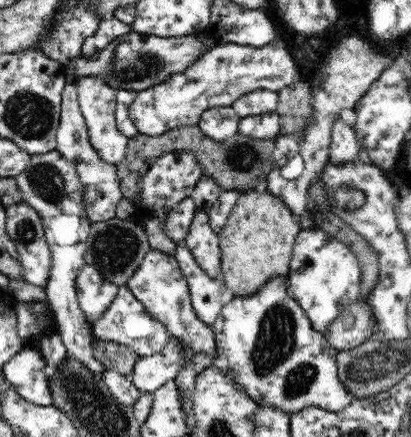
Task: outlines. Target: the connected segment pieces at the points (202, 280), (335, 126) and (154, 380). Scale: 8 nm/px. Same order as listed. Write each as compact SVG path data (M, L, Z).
M185 244L178 245L175 258L188 284L192 309L196 311L196 315L202 323L212 325L220 309L228 304L229 300L232 300L231 292L224 292L224 282L214 281L203 272L190 248L187 248Z
M338 116L331 126L329 164L341 165L362 157L355 129Z
M175 338L165 344L165 348L154 356L140 357L129 375L132 385L141 392L153 393L157 388L176 378L178 370L185 365L183 345Z

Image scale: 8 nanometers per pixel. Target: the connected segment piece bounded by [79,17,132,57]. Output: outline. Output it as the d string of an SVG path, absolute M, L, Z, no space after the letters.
M105 18L99 24L99 29L92 36L85 38L79 56L95 57L97 52L108 46L112 40L128 34L130 31L132 31L131 25L118 20L118 18Z

